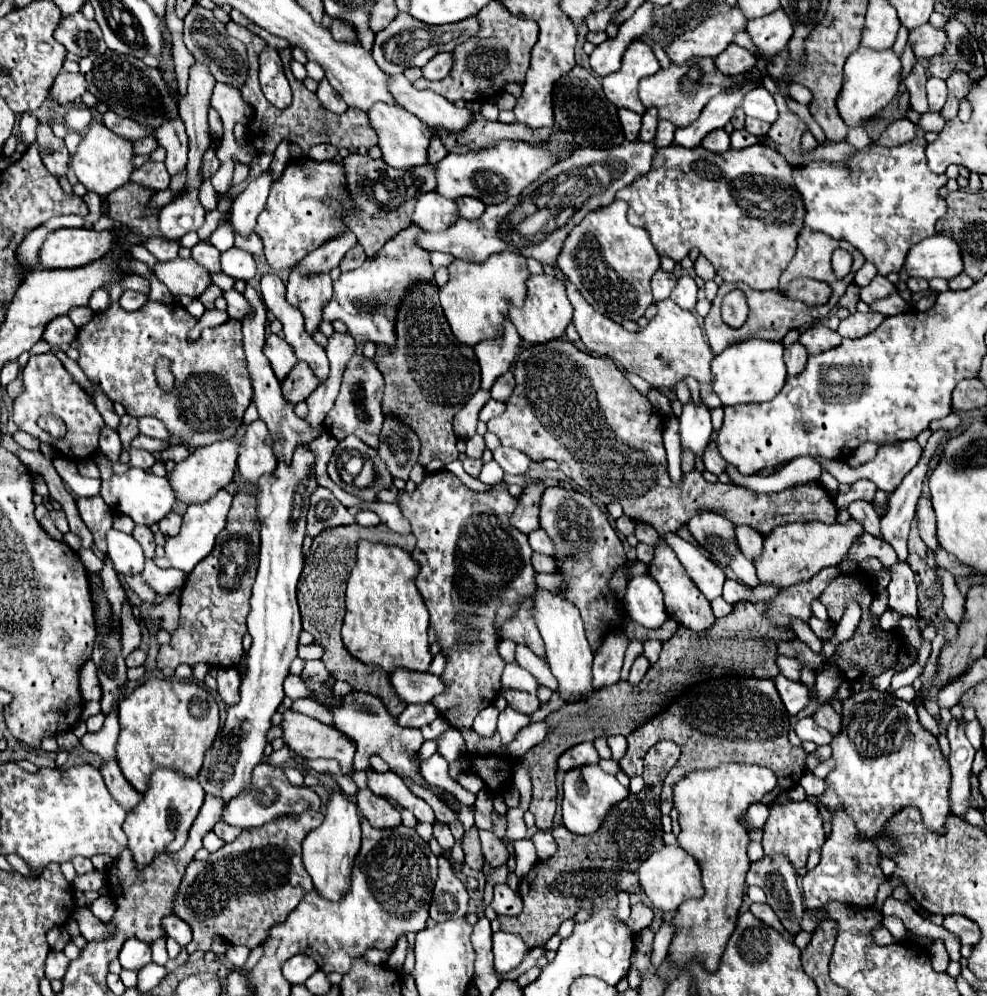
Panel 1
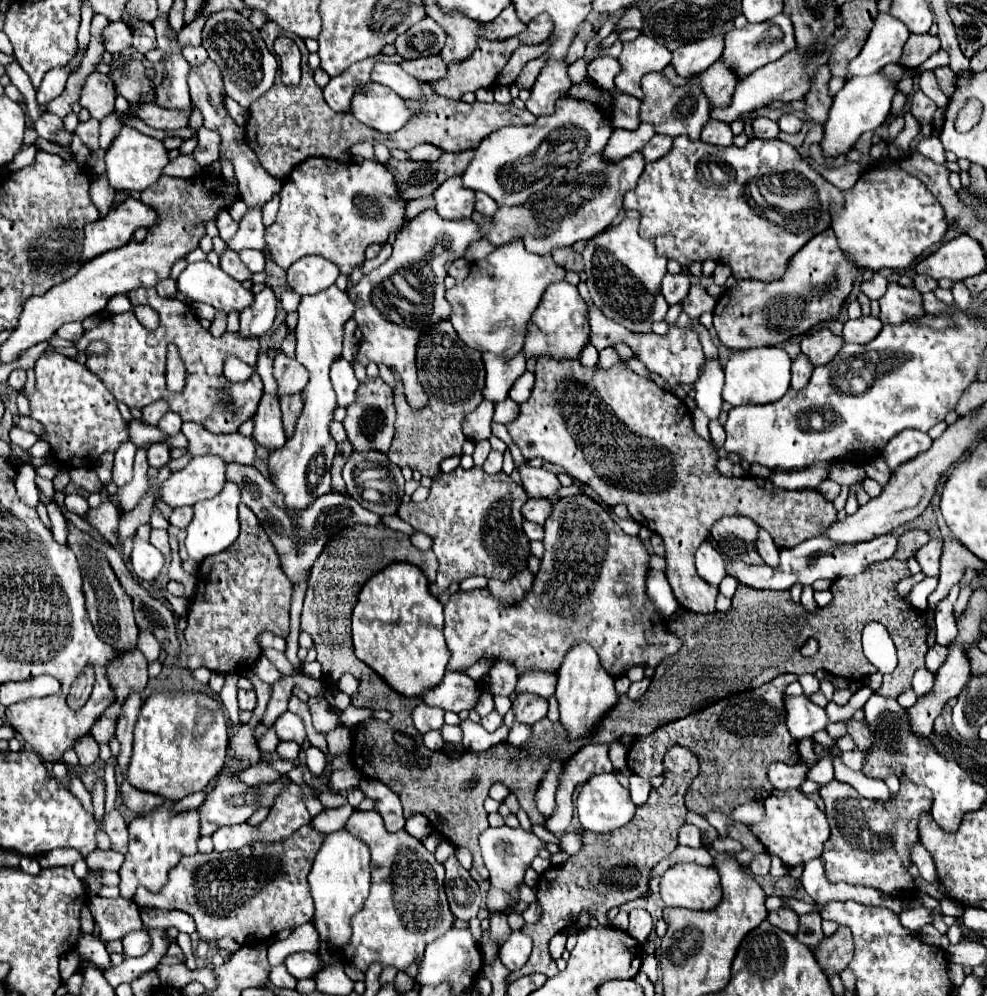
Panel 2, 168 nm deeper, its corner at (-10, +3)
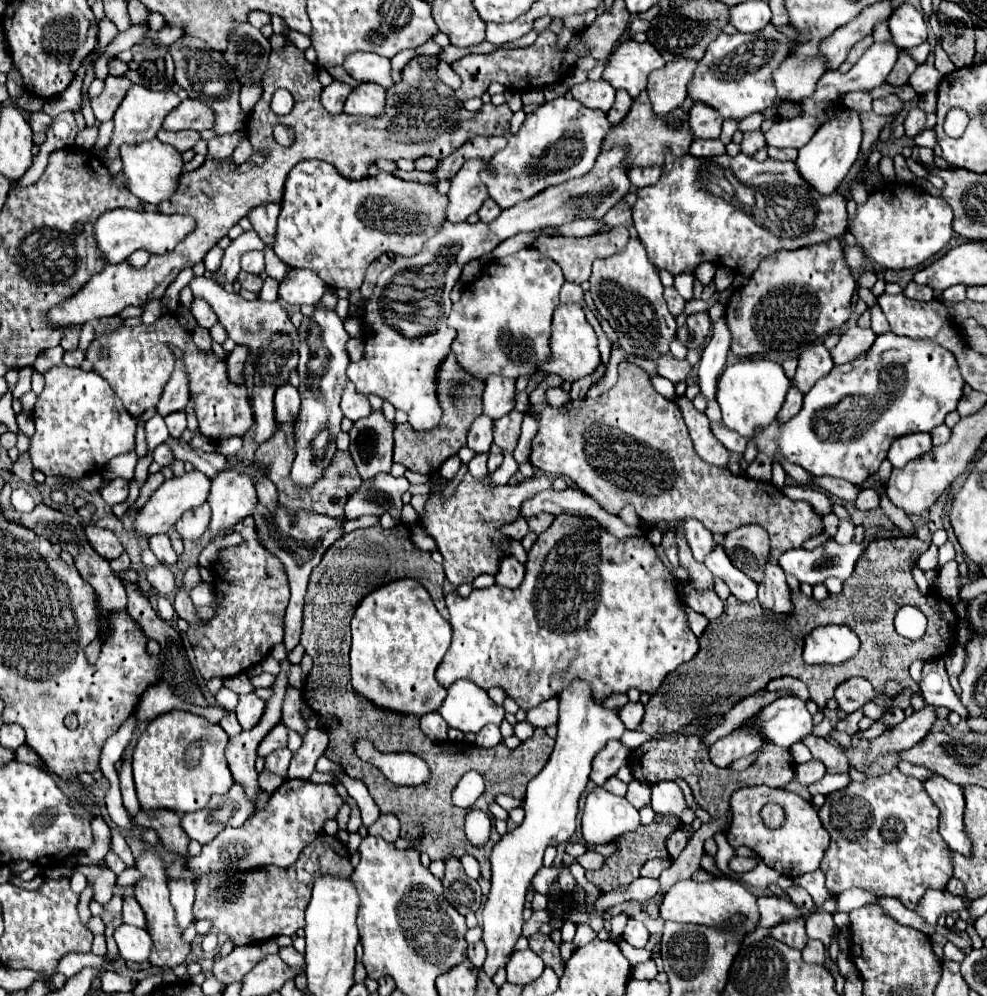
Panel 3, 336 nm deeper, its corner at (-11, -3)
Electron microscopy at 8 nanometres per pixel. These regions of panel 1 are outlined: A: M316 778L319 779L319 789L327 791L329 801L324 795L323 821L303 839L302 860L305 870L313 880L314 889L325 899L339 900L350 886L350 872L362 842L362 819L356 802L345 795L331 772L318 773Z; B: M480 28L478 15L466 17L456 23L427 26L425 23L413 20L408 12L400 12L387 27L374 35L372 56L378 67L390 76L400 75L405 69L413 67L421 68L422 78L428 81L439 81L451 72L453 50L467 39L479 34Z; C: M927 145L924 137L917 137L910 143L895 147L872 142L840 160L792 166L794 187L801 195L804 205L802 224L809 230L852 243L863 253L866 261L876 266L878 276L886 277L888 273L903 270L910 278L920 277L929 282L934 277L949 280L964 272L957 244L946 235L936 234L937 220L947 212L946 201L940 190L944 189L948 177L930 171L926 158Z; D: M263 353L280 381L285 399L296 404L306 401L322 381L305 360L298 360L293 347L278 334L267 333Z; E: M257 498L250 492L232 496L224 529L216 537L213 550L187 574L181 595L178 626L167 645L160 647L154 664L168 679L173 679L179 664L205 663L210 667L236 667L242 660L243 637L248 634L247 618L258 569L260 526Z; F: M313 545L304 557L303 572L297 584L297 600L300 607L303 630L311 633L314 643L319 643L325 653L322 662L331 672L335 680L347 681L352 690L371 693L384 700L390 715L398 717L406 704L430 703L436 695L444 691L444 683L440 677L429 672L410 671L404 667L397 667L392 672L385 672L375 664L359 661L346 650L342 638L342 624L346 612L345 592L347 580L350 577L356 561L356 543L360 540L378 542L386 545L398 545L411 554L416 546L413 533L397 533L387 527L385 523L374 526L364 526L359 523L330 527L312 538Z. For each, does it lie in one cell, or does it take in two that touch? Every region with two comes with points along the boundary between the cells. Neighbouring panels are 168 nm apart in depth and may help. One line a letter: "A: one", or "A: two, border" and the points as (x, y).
A: one
B: two, border (451, 53), (437, 53), (421, 68)
C: two, border (935, 234), (915, 242), (910, 247), (903, 261), (903, 269)
D: two, border (297, 359), (285, 378), (280, 382)
E: one
F: two, border (388, 672), (388, 680), (394, 693), (405, 704)

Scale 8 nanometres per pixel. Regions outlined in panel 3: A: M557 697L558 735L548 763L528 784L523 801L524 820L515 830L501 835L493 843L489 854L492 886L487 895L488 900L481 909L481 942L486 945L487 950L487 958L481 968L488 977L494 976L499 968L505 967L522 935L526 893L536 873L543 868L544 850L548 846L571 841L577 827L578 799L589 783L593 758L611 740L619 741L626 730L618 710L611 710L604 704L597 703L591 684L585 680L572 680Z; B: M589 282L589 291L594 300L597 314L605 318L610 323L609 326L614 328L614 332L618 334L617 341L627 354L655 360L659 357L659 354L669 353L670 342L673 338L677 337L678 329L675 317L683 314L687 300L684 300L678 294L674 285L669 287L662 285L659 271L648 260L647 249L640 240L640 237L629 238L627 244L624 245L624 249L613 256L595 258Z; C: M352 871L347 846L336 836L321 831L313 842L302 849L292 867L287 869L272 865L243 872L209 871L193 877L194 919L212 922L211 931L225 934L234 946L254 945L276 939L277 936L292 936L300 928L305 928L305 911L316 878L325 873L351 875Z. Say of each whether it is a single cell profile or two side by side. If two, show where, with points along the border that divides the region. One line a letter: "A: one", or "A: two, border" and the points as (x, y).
A: one
B: two, border (665, 287), (662, 290), (663, 300), (667, 309), (674, 317)
C: one

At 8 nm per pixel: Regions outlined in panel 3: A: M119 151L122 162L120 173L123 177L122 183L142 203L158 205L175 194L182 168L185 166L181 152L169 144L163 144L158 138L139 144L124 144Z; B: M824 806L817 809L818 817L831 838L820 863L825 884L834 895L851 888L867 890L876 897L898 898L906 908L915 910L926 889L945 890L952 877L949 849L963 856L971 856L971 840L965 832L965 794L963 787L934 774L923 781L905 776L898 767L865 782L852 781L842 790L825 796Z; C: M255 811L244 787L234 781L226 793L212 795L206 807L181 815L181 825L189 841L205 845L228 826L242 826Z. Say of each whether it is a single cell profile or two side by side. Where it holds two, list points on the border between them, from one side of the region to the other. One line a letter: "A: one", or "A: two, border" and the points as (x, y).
A: one
B: two, border (923, 781), (923, 789), (938, 808), (939, 834), (949, 848)
C: one

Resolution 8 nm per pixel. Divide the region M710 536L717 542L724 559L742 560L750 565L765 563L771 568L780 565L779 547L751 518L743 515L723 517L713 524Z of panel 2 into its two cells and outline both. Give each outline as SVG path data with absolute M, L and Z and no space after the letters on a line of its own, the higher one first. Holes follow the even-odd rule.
M743 515L727 516L713 524L710 536L717 542L724 559L742 560L745 564L762 565L755 543L760 526Z
M760 529L755 547L767 567L777 568L780 565L780 549L778 546L775 546L771 535L765 530Z

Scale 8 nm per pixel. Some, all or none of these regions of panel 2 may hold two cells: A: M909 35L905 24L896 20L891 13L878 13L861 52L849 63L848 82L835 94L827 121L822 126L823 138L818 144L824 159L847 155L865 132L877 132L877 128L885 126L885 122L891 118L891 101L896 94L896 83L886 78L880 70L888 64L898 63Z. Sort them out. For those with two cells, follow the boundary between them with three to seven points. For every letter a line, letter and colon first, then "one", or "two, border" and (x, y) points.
A: two, border (879, 72), (864, 76), (849, 77)

